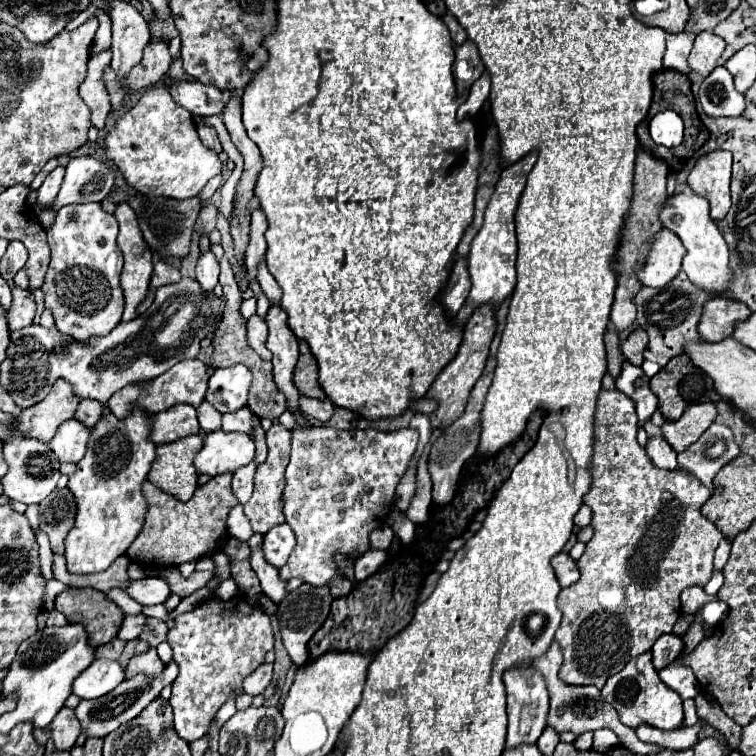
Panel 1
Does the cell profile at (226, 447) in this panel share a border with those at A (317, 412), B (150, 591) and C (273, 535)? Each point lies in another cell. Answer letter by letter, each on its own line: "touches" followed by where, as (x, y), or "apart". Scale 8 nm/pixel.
A: apart
B: apart
C: apart

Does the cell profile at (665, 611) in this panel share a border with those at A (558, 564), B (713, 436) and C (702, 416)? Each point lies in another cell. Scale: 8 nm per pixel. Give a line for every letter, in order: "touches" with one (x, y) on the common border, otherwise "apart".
A: touches (577, 579)
B: touches (696, 477)
C: apart

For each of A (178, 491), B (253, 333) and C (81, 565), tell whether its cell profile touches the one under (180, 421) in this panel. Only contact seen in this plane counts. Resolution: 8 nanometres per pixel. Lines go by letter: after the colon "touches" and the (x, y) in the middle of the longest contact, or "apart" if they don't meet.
A: touches (179, 439)
B: apart
C: touches (150, 431)

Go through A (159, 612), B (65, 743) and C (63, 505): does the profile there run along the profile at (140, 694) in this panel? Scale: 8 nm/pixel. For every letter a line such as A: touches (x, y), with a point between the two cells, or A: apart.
A: apart
B: touches (78, 720)
C: apart

